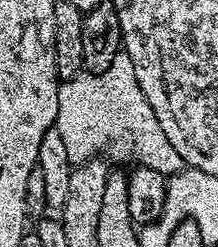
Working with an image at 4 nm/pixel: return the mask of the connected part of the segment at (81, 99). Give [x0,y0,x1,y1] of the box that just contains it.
[55,49,186,177]

